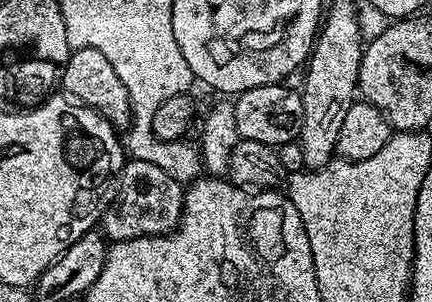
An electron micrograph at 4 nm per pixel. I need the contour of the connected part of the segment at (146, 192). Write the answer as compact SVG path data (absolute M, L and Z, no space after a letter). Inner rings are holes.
M128 159L118 177L117 191L103 210L101 231L104 237L114 242L142 236L167 235L179 224L183 213L184 191L184 185L179 184L177 178L169 178L169 174L153 166L153 162Z

